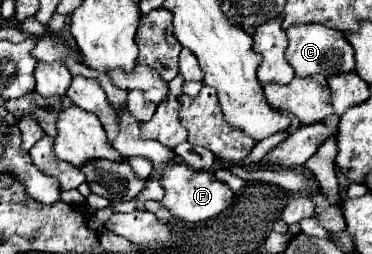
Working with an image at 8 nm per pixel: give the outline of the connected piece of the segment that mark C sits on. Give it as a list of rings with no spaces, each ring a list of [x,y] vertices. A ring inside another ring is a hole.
[[[317,22],[293,24],[291,28],[287,28],[287,38],[289,38],[289,46],[285,52],[287,62],[291,64],[295,74],[301,78],[313,76],[313,74],[321,74],[321,76],[329,78],[333,74],[353,70],[353,46],[335,28],[329,28],[329,26],[323,26]]]

